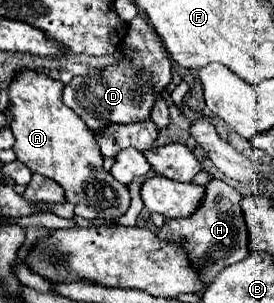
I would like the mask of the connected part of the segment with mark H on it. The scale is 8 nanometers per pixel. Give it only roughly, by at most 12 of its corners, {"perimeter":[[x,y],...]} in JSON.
{"perimeter":[[220,177],[158,237],[180,245],[204,285],[250,251],[244,197]]}

